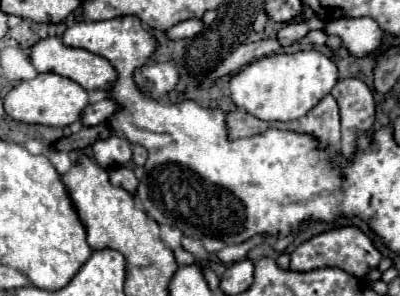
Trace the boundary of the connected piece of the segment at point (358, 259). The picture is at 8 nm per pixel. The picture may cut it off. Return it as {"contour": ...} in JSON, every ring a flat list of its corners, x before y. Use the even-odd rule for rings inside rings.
{"contour":[[347,226,347,228,337,228,337,230,329,230,329,232,317,234,311,240,303,242,291,254,291,270,307,272,307,270,331,266,331,268,347,270,347,274,355,274,355,278,365,278,373,268,377,268,379,260,381,260,381,254,373,246,373,242,359,228]]}

